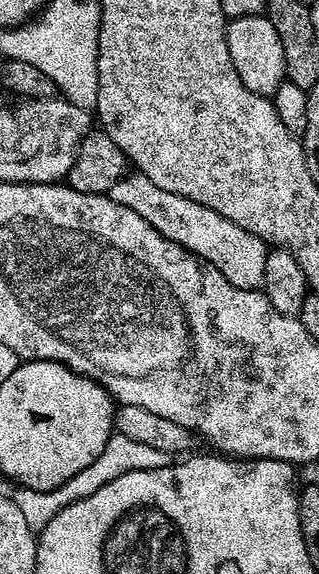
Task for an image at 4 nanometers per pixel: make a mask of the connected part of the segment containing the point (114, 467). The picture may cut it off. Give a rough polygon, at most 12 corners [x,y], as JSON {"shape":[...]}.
{"shape":[[116,432],[101,455],[61,487],[26,490],[20,509],[44,529],[57,511],[129,471],[172,464],[172,454]]}

